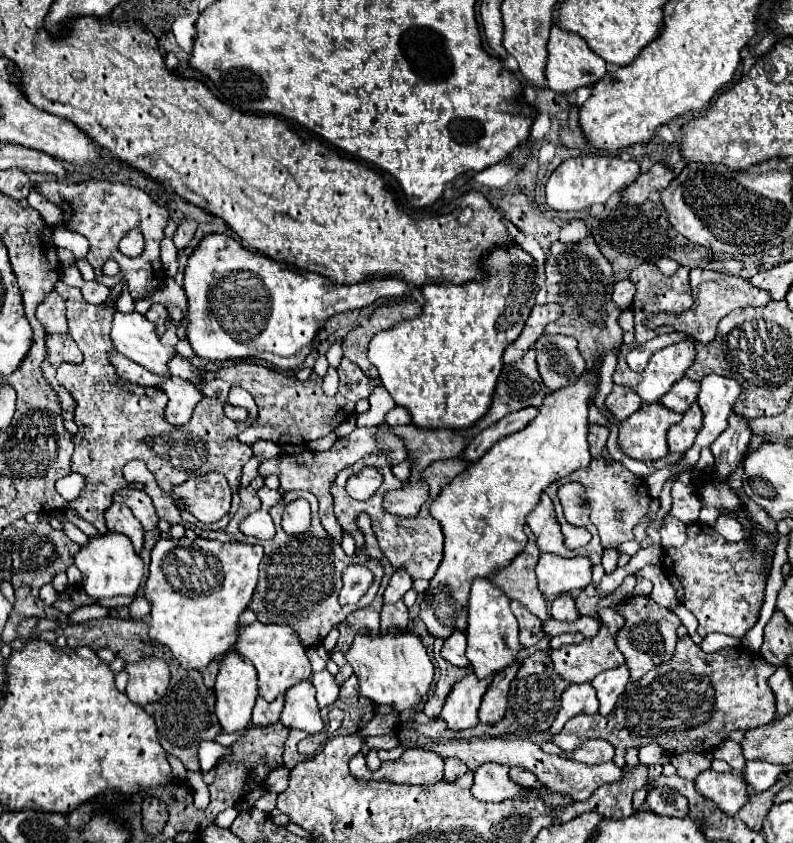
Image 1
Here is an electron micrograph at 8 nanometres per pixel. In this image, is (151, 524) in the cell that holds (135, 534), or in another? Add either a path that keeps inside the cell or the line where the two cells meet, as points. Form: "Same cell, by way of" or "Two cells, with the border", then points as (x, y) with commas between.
Two cells, with the border (112, 503), (126, 503), (135, 515), (135, 518), (143, 525), (144, 531)

